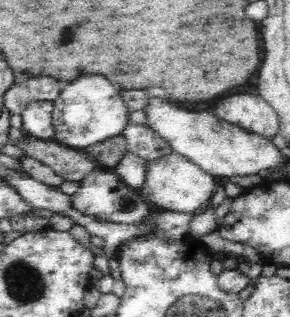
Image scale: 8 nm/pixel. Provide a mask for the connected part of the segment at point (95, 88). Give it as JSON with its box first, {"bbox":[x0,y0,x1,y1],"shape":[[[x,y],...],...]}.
{"bbox":[52,75,127,149],"shape":[[[83,75],[67,83],[61,95],[53,101],[52,122],[54,127],[53,141],[68,148],[81,149],[105,141],[109,137],[121,135],[127,125],[127,106],[119,95],[119,87],[113,85],[103,75]]]}

